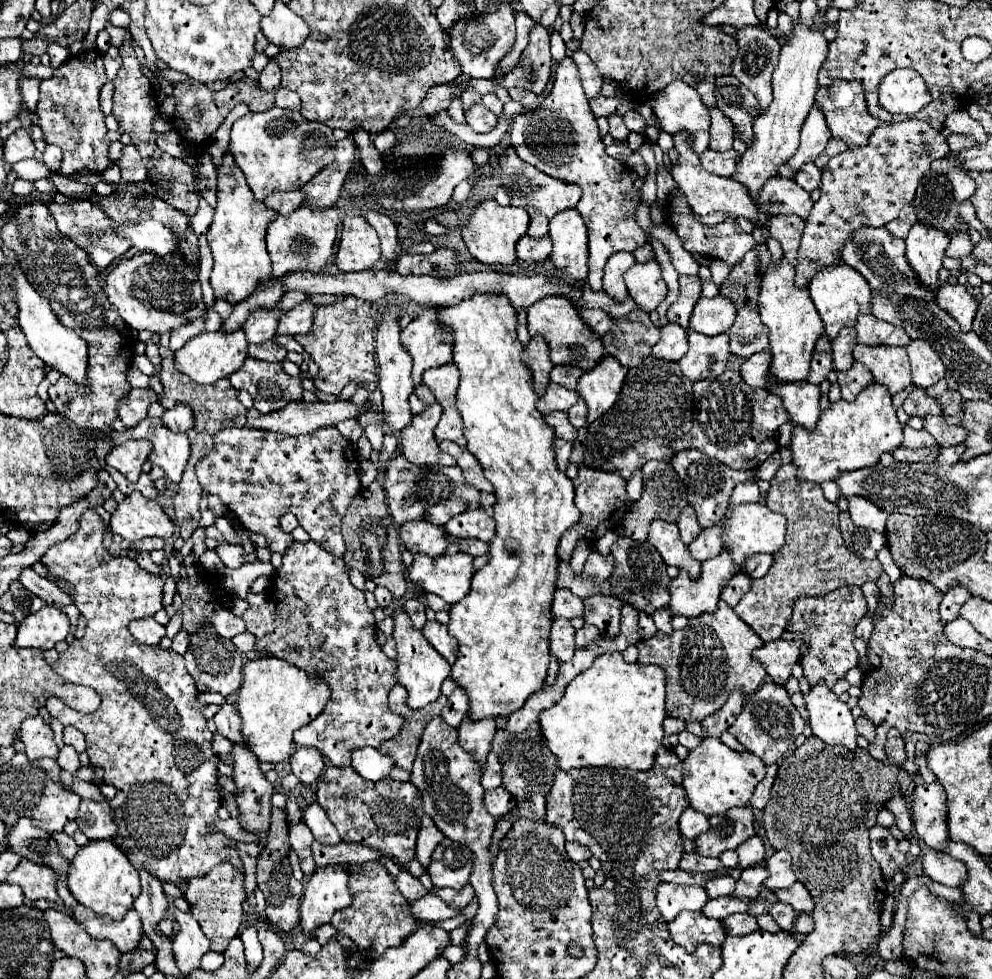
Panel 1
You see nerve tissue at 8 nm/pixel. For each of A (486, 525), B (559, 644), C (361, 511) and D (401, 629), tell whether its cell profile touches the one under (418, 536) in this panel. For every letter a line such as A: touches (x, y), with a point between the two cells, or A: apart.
A: touches (446, 532)
B: apart
C: touches (399, 537)
D: apart

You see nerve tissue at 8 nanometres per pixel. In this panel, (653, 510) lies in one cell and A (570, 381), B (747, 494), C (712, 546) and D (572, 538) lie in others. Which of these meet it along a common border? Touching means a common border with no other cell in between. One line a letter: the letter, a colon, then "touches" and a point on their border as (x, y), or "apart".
A: apart
B: apart
C: apart
D: touches (626, 514)

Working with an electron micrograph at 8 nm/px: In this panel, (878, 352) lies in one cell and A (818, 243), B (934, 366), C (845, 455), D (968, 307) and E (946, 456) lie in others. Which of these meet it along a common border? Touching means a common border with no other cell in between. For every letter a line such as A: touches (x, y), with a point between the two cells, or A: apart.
A: apart
B: touches (909, 363)
C: touches (883, 385)
D: apart
E: apart

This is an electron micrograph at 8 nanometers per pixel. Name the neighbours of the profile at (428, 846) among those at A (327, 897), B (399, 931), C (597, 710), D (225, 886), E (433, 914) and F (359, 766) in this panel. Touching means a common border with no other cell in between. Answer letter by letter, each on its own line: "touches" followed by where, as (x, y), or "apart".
A: apart
B: apart
C: apart
D: apart
E: apart
F: apart

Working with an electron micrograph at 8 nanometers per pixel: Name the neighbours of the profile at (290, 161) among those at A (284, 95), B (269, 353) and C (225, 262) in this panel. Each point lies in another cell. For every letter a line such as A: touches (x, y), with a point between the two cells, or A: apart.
A: touches (287, 108)
B: apart
C: touches (244, 177)

